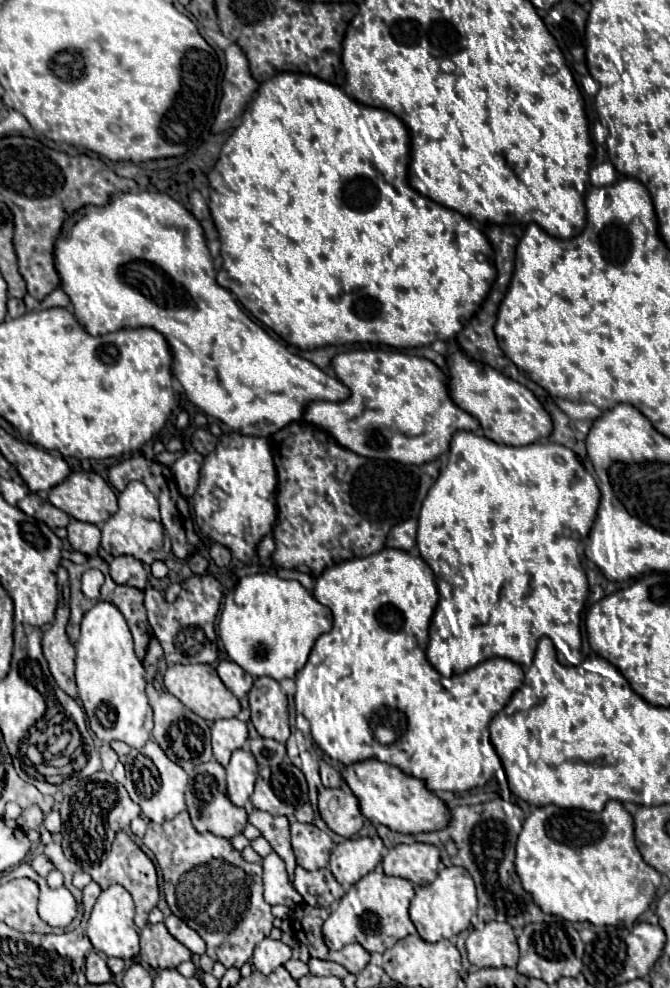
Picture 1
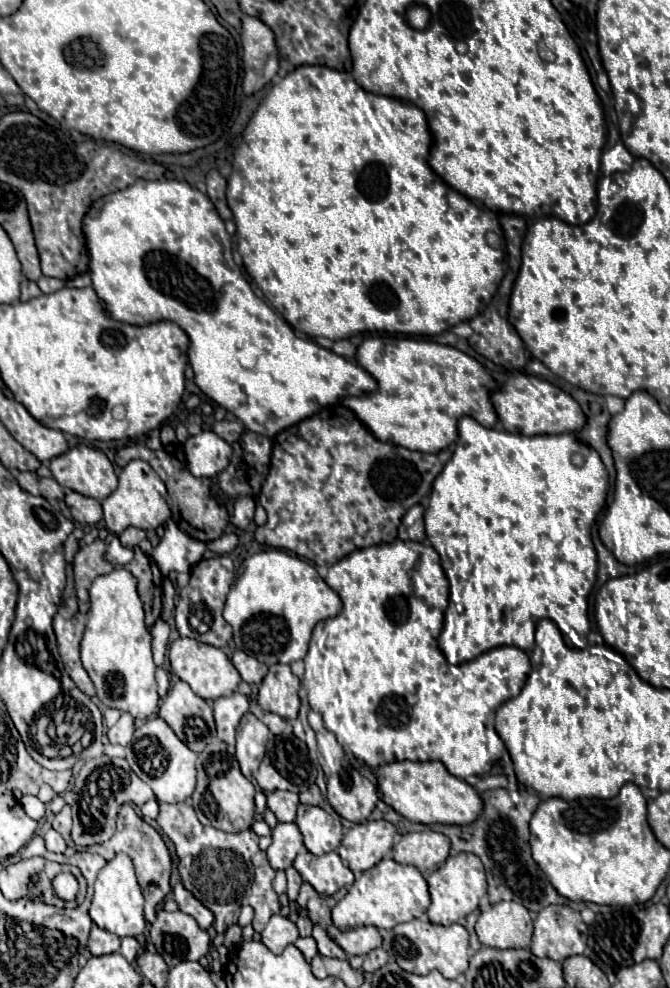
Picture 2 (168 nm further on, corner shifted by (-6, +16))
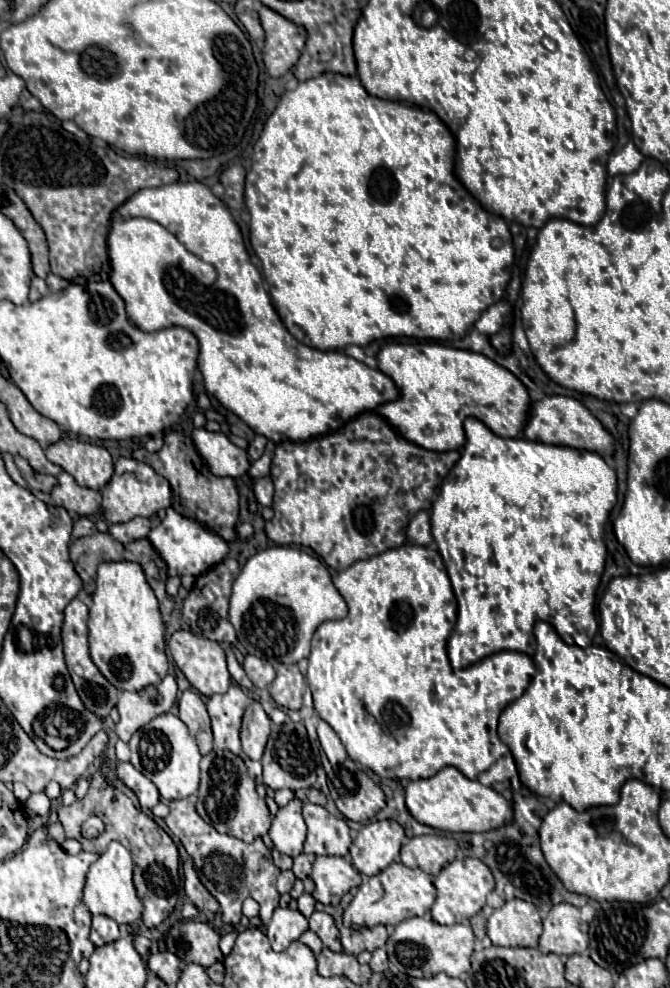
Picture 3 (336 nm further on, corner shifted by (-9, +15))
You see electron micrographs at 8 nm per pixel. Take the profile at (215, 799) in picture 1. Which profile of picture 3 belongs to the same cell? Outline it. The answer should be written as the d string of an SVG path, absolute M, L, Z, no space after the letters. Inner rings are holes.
M214 749L202 757L200 769L202 769L202 781L200 781L196 809L206 823L214 825L218 833L238 837L246 843L254 841L254 837L268 833L270 821L272 821L268 807L264 799L258 797L254 779L248 775L248 769L242 757L234 755L228 749Z

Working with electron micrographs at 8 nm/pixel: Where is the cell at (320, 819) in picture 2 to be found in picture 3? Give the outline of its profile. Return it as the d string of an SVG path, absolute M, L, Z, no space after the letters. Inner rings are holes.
M314 803L302 805L302 815L308 825L304 853L312 855L348 855L352 843L350 829L344 819L330 815L324 807Z

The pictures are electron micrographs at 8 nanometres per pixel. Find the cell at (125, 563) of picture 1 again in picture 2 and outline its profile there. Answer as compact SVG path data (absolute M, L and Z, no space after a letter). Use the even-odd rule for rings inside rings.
M127 528L125 532L121 532L119 534L119 540L121 540L121 544L125 546L125 548L133 548L133 546L137 546L141 540L145 540L145 530L141 530L141 528Z

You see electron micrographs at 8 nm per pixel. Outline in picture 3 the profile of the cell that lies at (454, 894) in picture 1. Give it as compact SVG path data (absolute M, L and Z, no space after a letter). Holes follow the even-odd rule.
M472 857L452 861L450 865L446 865L440 871L440 875L436 875L432 879L432 883L434 883L438 895L436 895L436 901L430 909L430 913L432 913L432 919L440 925L454 925L464 919L470 919L484 907L486 895L494 889L494 877L492 877L490 869L482 861L472 859Z

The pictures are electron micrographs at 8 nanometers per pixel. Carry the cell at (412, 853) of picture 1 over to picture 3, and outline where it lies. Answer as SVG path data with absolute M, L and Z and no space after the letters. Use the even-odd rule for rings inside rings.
M420 835L408 839L400 849L400 859L406 867L418 867L430 875L438 875L440 869L454 861L458 843L444 835Z

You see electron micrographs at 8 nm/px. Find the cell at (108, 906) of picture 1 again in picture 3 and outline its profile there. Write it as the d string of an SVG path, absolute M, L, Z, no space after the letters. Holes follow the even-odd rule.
M112 841L106 853L102 853L100 859L90 867L90 873L86 877L84 905L90 909L92 915L106 915L114 919L118 925L132 925L138 919L142 919L144 905L136 893L136 887L132 881L132 869L134 869L134 861L130 851L118 841Z

